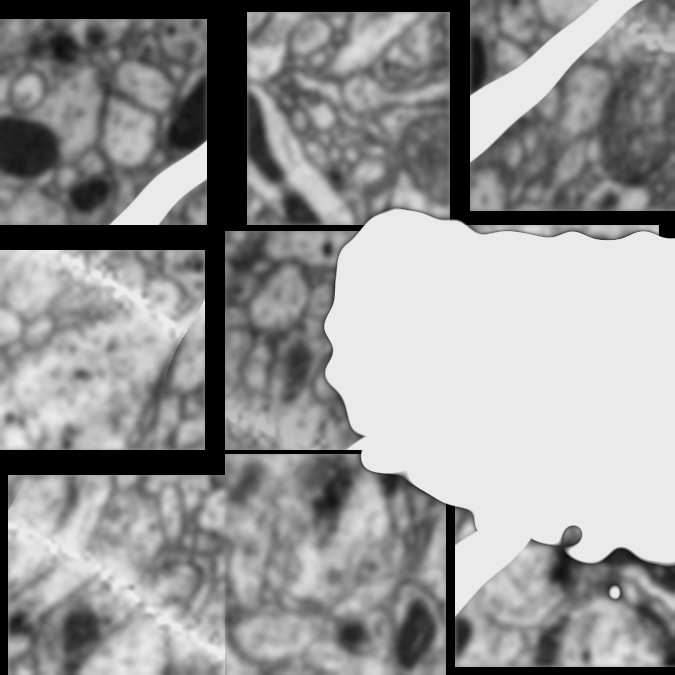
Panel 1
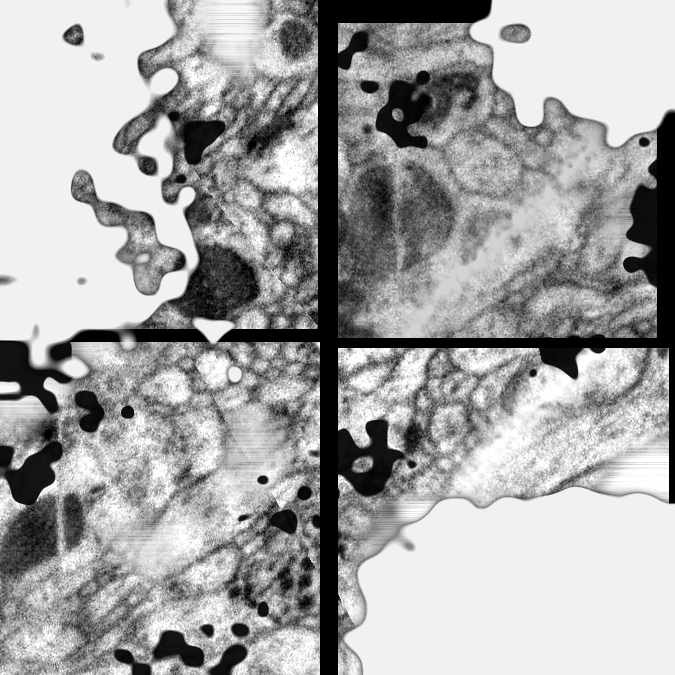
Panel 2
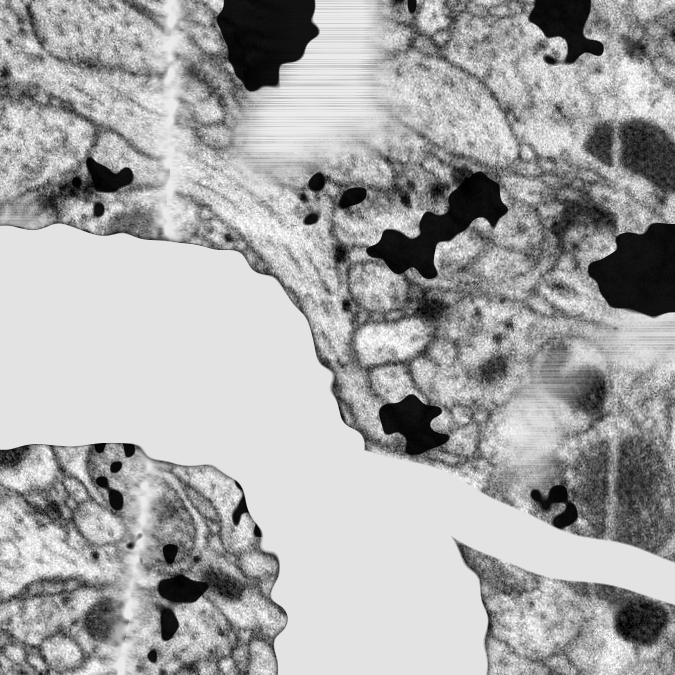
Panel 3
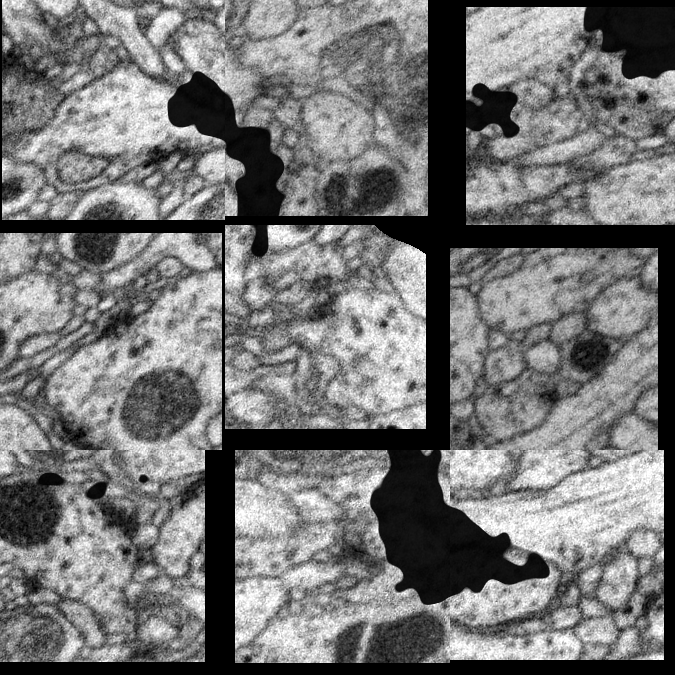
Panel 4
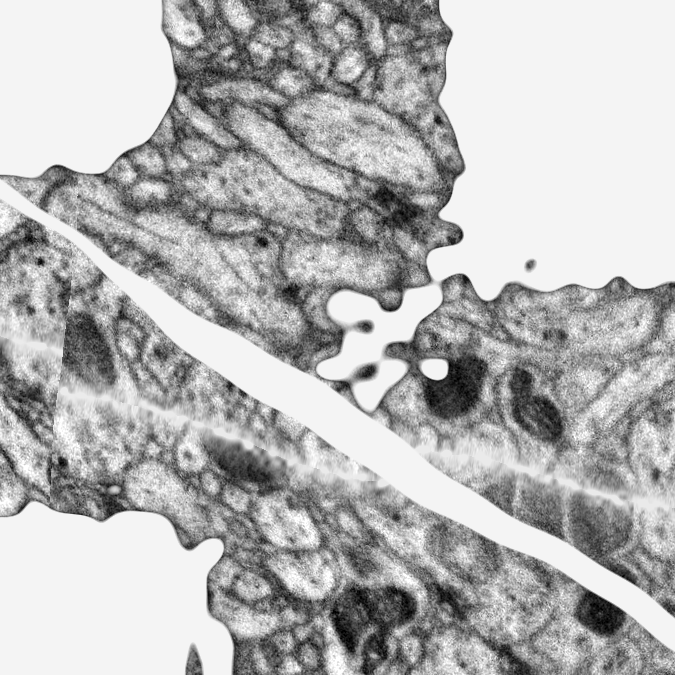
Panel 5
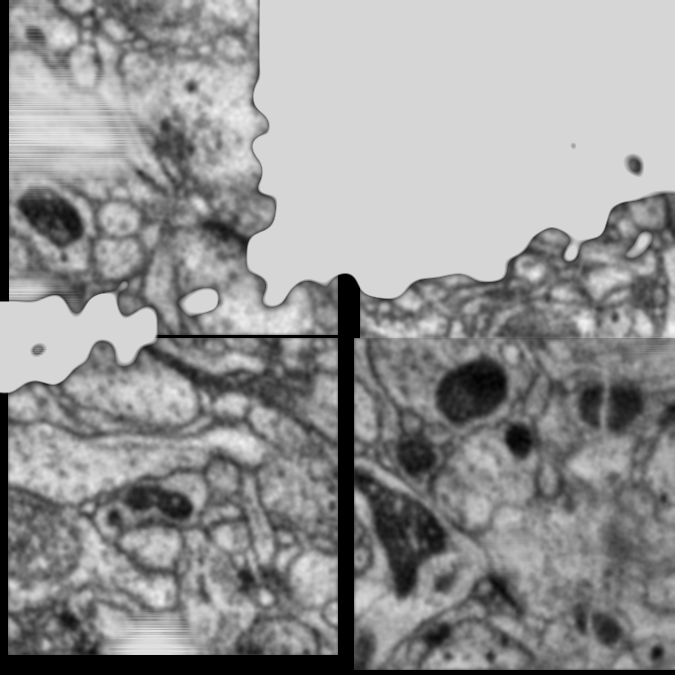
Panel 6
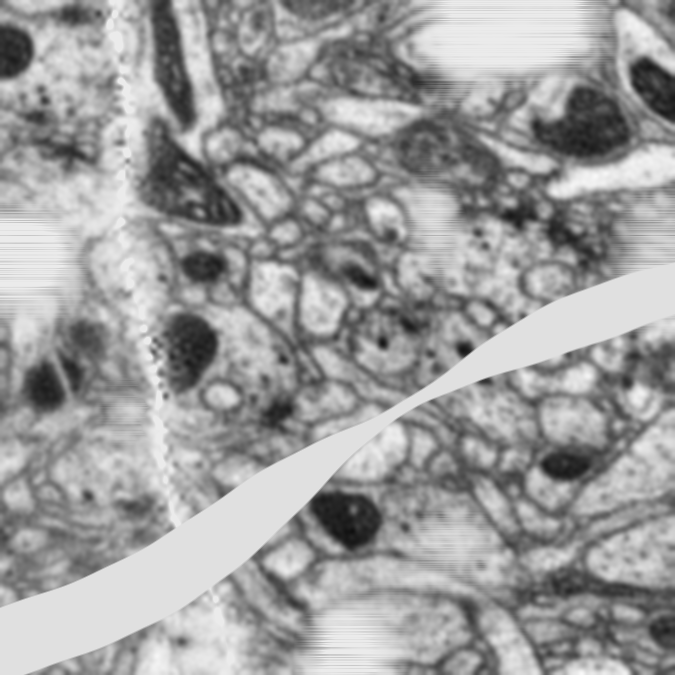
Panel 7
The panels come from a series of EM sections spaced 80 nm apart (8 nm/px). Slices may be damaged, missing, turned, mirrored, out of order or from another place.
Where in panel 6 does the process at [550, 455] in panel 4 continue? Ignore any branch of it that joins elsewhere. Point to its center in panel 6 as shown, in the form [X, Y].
[153, 546]

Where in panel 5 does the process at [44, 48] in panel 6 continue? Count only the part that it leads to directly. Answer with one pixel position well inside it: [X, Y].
[313, 49]

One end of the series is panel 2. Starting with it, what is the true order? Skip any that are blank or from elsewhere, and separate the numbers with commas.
2, 4, 3, 5, 1, 7, 6

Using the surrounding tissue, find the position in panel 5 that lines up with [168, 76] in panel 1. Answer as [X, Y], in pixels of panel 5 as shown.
[266, 421]

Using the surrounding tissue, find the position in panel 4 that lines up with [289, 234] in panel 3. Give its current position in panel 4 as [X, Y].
[539, 23]

